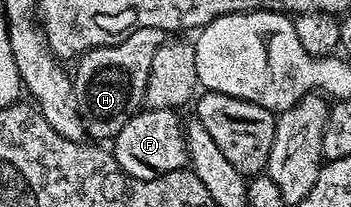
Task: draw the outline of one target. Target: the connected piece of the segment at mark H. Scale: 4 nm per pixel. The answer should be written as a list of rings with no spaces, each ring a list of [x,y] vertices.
[[[139,28],[129,32],[127,36],[121,38],[116,44],[102,46],[101,48],[91,48],[83,56],[75,61],[76,72],[71,73],[72,92],[76,96],[78,114],[84,123],[85,133],[96,142],[115,141],[116,135],[130,122],[130,118],[141,111],[146,94],[146,82],[150,78],[150,66],[154,62],[154,50],[162,46],[166,39],[166,33],[157,28]]]

